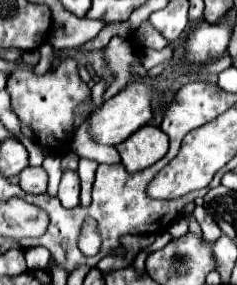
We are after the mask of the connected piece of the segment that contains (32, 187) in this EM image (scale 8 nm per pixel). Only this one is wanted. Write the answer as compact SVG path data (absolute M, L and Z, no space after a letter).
M24 167L18 177L20 177L20 187L26 193L44 193L46 191L48 175L42 167Z

